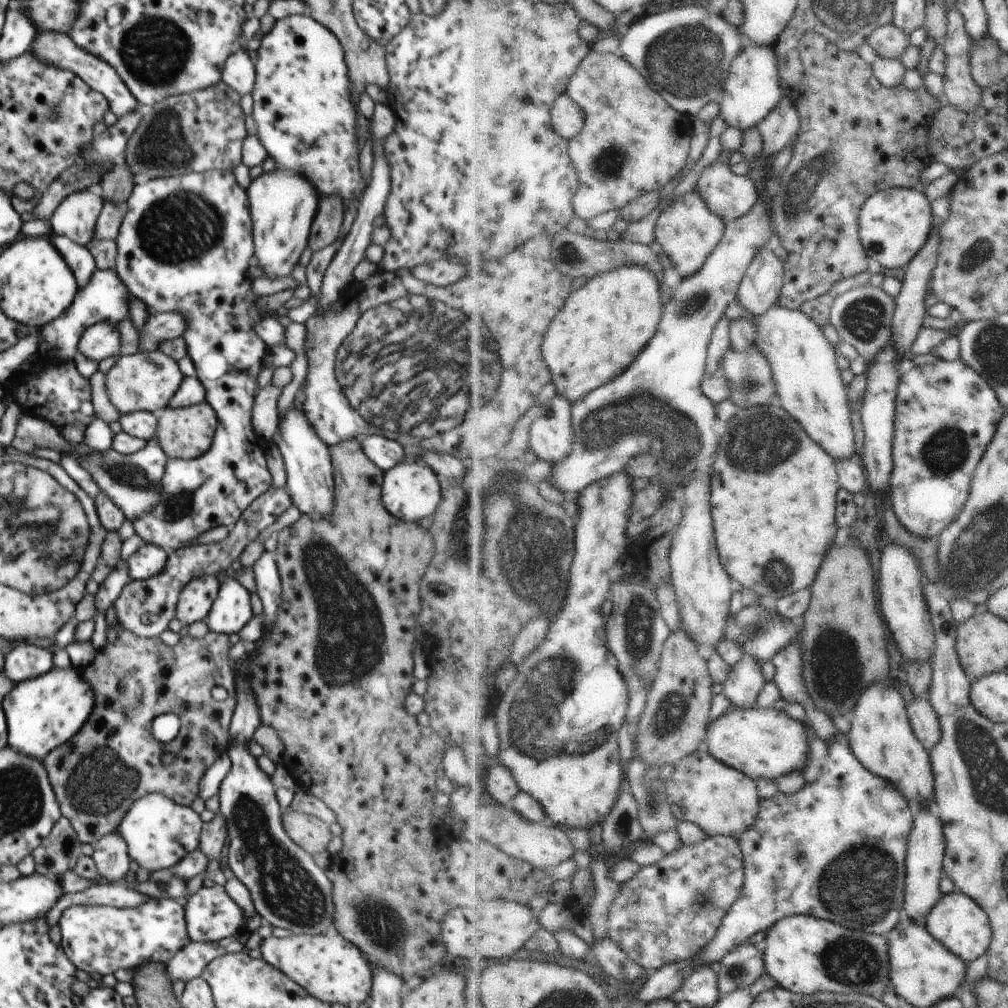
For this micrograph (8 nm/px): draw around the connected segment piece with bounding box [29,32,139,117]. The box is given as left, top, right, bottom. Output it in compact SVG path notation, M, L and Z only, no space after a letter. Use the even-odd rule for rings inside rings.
M40 32L30 44L30 52L36 56L36 60L44 66L54 66L58 70L69 70L79 76L92 90L96 90L106 97L110 104L111 111L117 116L124 116L138 110L138 100L132 96L128 87L117 72L97 56L90 54L87 50L80 48L64 32Z

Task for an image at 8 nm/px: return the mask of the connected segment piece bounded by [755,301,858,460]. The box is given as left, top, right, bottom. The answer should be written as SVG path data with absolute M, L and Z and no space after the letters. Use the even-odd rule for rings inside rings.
M780 301L764 315L758 316L757 343L773 367L778 388L779 405L800 420L806 431L836 460L851 459L856 454L856 430L852 424L852 408L849 390L842 380L840 356L834 344L824 336L824 330L817 321L801 309L790 309Z

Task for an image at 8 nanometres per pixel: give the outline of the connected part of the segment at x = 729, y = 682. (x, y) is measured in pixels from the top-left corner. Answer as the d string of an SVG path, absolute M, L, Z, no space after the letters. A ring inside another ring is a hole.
M746 655L729 674L724 683L724 694L736 708L756 707L762 690L768 684L763 663L754 656Z

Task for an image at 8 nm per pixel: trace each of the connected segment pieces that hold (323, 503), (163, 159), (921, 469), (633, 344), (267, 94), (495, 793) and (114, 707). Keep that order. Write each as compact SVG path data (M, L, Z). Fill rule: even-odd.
M294 403L284 416L280 416L279 423L274 442L284 461L287 476L284 487L292 504L306 516L329 516L334 510L334 476L329 446L318 438L304 411L298 410Z
M222 80L204 90L169 96L157 102L152 112L143 116L134 134L130 136L123 155L123 163L130 168L132 176L145 174L150 179L182 177L191 172L235 169L242 164L242 147L244 139L248 136L244 126L246 116L240 102L241 95Z
M964 360L915 365L903 376L897 399L897 431L894 440L895 468L891 492L902 523L917 536L939 537L962 512L968 501L977 465L990 445L1003 418L997 395Z
M625 265L598 276L570 296L564 311L554 320L545 337L545 360L554 374L557 393L575 404L602 386L623 376L652 343L666 312L663 284L659 275L646 265Z
M310 14L288 15L276 19L270 32L261 38L257 49L255 82L252 89L252 118L258 126L257 136L268 156L281 170L304 176L316 188L318 197L338 196L344 207L352 204L366 188L366 178L360 170L360 142L358 142L358 113L352 102L350 79L344 51L336 35L322 26Z
M503 764L494 765L488 774L489 798L502 805L511 806L523 792L514 774Z
M116 622L114 628L108 627L107 637L108 642L106 646L98 651L94 661L88 664L84 668L80 668L80 679L87 683L93 691L94 705L92 712L88 716L88 719L83 723L83 726L79 729L79 732L70 738L68 742L62 744L59 748L52 750L43 760L42 765L46 770L49 784L54 792L56 801L59 803L61 816L65 817L72 826L74 832L76 832L77 840L82 844L89 844L94 846L102 839L102 836L112 833L118 827L120 821L122 821L123 815L130 809L130 806L140 798L143 798L149 793L161 793L166 797L169 797L173 802L180 804L181 806L191 807L194 798L199 796L199 785L201 779L205 776L206 770L226 751L228 750L231 742L229 734L229 727L234 715L235 707L237 706L237 686L236 686L236 674L230 666L230 650L231 643L229 636L223 633L209 632L207 636L202 639L196 639L192 636L184 636L174 647L166 646L159 637L155 638L139 638L134 634L131 634L128 630L125 630L118 622ZM214 687L222 687L228 693L228 698L218 702L212 698L211 690ZM166 712L172 712L178 716L181 721L180 733L172 742L168 744L161 744L152 736L152 728L154 718L159 715L166 714ZM164 752L172 752L177 758L176 762L170 765L166 765L160 761Z

